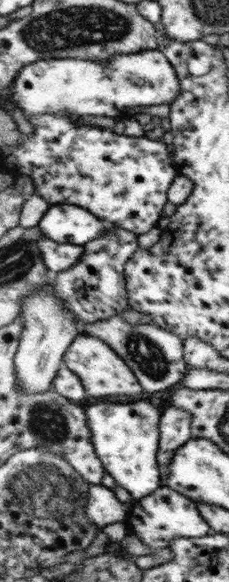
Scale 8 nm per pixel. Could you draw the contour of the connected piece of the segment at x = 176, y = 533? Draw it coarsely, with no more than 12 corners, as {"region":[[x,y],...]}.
{"region":[[168,487],[133,502],[125,524],[152,550],[211,533]]}

